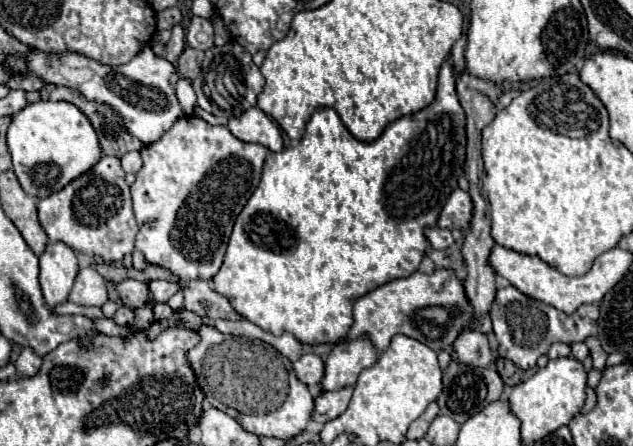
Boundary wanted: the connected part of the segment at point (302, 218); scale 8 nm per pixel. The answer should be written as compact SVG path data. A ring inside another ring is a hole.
M446 61L440 69L434 101L428 107L424 107L422 111L416 111L412 115L406 115L406 117L392 121L380 133L380 137L370 141L370 143L358 141L344 127L340 115L334 109L330 109L330 107L316 109L314 115L310 117L310 121L306 123L304 137L300 139L300 143L296 147L288 147L288 149L282 149L278 153L272 153L272 151L268 153L260 185L256 187L256 191L252 193L252 197L248 199L248 203L244 205L242 213L238 215L238 219L234 223L234 229L232 229L232 235L228 241L228 249L224 255L224 263L212 279L212 287L218 293L226 295L230 305L234 305L234 309L238 309L238 313L242 313L244 319L256 323L258 327L266 329L268 333L282 335L288 331L288 333L294 333L294 337L298 337L298 341L308 343L308 345L342 341L342 337L346 337L346 333L350 331L350 325L354 323L352 307L354 307L354 301L358 297L374 291L376 287L380 287L388 281L408 277L418 269L418 265L426 253L426 247L430 245L426 235L424 235L424 229L438 223L438 215L440 215L446 199L458 187L458 175L464 173L464 161L466 161L466 117L464 117L462 105L458 107L454 73L450 67L450 61Z

